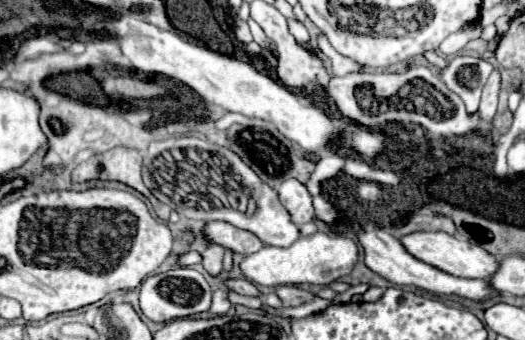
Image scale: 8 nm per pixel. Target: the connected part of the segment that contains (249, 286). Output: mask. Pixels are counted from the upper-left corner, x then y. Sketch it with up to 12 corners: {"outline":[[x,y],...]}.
{"outline":[[227,277],[223,283],[239,295],[259,295],[251,281]]}

